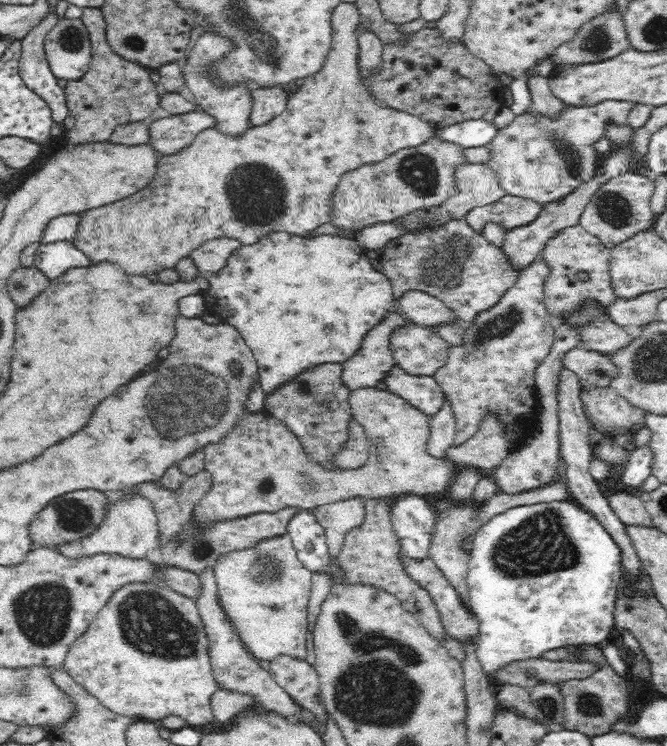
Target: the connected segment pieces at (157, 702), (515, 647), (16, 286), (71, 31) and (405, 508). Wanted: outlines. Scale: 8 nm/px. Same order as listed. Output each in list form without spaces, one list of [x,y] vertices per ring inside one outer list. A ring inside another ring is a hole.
[[[154,580],[132,581],[109,596],[86,632],[72,643],[59,668],[85,694],[112,713],[132,722],[156,723],[173,715],[182,718],[187,726],[195,726],[215,719],[209,700],[217,691],[217,686],[206,645],[207,638],[193,597],[178,594]]]
[[[569,500],[563,502],[552,502],[549,504],[520,505],[506,509],[504,512],[493,516],[492,520],[484,526],[475,536],[471,547],[471,558],[467,572],[467,583],[469,586],[468,605],[480,619],[480,646],[475,655],[477,664],[481,671],[490,676],[500,666],[513,660],[524,660],[537,658],[544,651],[554,650],[558,647],[601,645],[610,641],[610,632],[615,629],[616,602],[621,594],[619,584],[621,583],[621,568],[619,565],[618,548],[604,529],[591,514],[588,514],[578,504]]]
[[[34,266],[20,267],[11,273],[7,288],[12,301],[19,306],[26,306],[32,298],[48,289],[51,279]]]
[[[81,18],[58,21],[46,35],[46,58],[56,78],[78,80],[87,72],[92,58],[92,39]]]
[[[420,496],[398,497],[394,509],[394,528],[400,545],[411,562],[424,562],[427,558],[429,536],[433,531],[433,512]]]

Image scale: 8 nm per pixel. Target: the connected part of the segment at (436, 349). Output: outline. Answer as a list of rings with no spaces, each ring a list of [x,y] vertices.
[[[412,324],[392,336],[397,364],[409,374],[434,375],[448,360],[448,347],[427,327]]]

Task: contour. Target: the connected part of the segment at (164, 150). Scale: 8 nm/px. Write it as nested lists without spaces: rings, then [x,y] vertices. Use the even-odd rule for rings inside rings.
[[[201,110],[178,116],[165,115],[147,126],[147,144],[159,156],[178,154],[188,148],[200,132],[214,126],[213,121]]]

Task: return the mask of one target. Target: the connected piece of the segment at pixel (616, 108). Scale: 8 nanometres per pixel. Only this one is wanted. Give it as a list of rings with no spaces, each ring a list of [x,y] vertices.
[[[604,100],[595,105],[562,102],[551,117],[540,110],[530,109],[497,129],[494,138],[486,143],[487,159],[483,164],[495,172],[504,194],[508,196],[526,197],[544,204],[558,200],[594,176],[594,162],[599,162],[596,142],[610,132],[610,126],[627,126],[625,112],[632,106],[633,103],[618,100]]]

